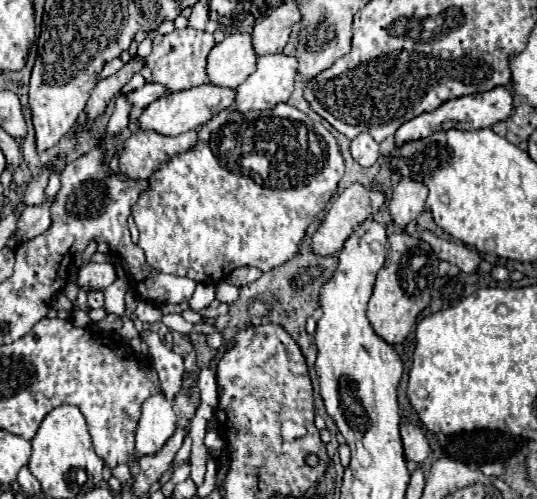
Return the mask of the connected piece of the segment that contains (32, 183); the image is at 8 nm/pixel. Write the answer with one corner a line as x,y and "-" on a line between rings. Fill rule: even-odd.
44,169
44,173
40,173
40,177
32,177
28,181
28,187
22,195
22,205
40,205
46,201
46,185
48,185
48,177
52,175
52,169

